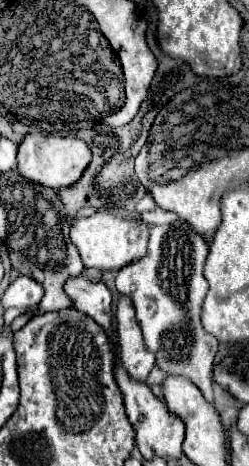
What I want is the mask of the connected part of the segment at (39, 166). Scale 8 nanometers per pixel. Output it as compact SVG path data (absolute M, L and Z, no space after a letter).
M29 133L19 143L17 163L19 163L17 169L23 177L59 191L61 187L69 187L75 181L79 181L79 177L83 175L83 171L91 163L91 149L79 137L57 137L57 135Z

